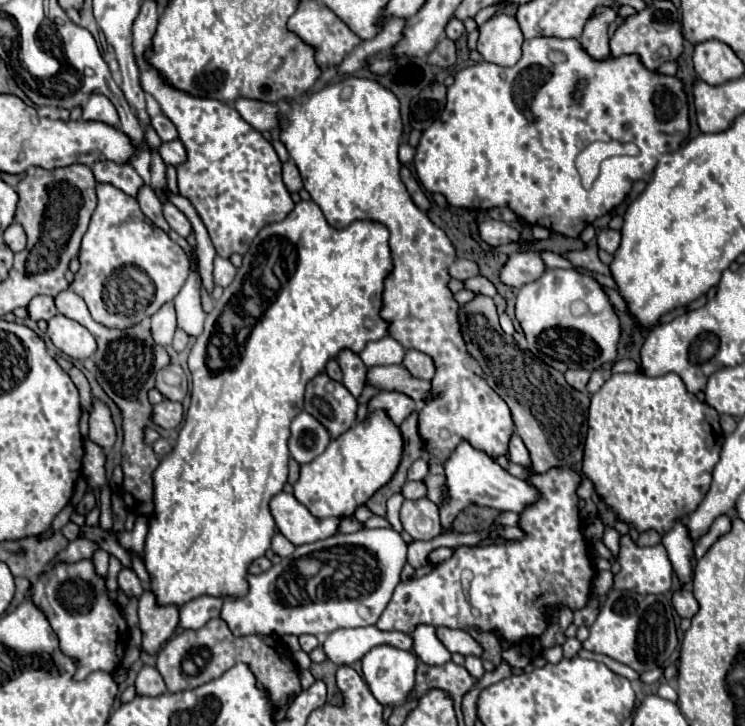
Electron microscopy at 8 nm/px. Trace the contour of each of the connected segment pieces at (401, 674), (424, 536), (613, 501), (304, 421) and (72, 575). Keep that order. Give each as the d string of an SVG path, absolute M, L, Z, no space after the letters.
M376 646L362 658L364 680L382 706L402 706L414 692L416 656L412 652L394 650L392 646Z
M428 498L404 500L400 508L400 522L414 540L432 540L442 534L438 506L434 506Z
M642 372L636 374L612 374L604 386L592 394L592 404L588 410L588 434L586 434L586 444L584 444L584 460L582 460L582 472L588 480L594 484L594 492L612 508L618 520L632 524L638 532L646 530L656 530L658 534L666 534L678 520L686 520L700 504L700 500L706 496L710 482L712 482L712 470L720 460L720 450L724 442L724 432L719 424L720 414L706 402L700 402L694 394L690 394L682 382L682 378L674 372L660 376L660 378L648 378Z
M300 412L292 422L292 436L288 440L290 456L298 464L306 464L322 454L330 442L330 432L308 412Z
M92 560L58 562L32 582L30 598L58 634L60 650L76 660L74 680L84 680L96 670L114 672L118 668L128 644L128 626L120 608L108 596L106 578L96 574Z

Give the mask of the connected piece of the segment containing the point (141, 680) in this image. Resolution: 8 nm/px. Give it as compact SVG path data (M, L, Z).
M144 666L136 678L136 694L138 696L160 696L166 692L166 684L156 668Z

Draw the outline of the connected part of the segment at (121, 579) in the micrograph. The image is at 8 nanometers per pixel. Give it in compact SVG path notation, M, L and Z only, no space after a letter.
M122 568L118 574L118 586L128 594L128 596L140 596L144 592L140 578L132 568Z

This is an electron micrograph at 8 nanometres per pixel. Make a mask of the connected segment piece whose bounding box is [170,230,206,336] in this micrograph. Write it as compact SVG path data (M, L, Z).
M170 230L170 238L174 242L178 242L188 258L190 258L190 274L186 284L182 286L182 290L178 292L178 296L174 298L174 310L178 316L178 328L184 330L188 336L200 336L204 330L204 318L206 312L202 310L202 300L200 300L200 276L198 276L198 268L196 268L196 256L194 256L194 248L176 232Z

